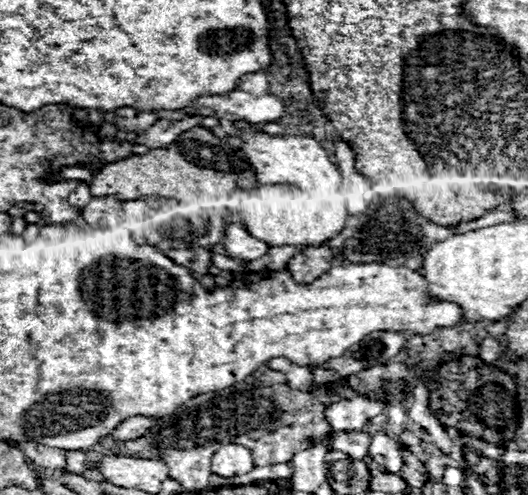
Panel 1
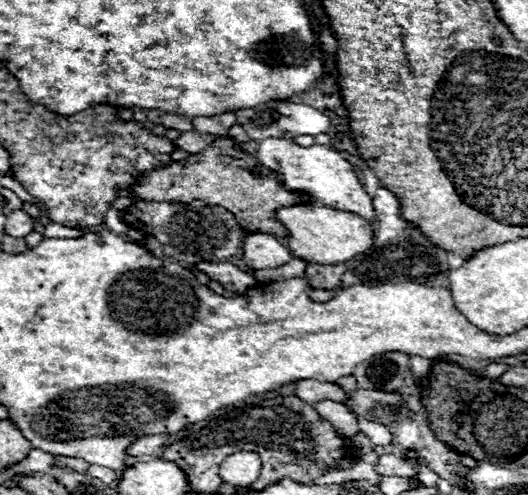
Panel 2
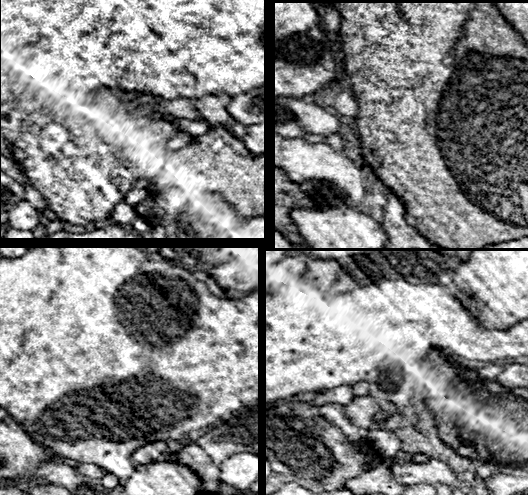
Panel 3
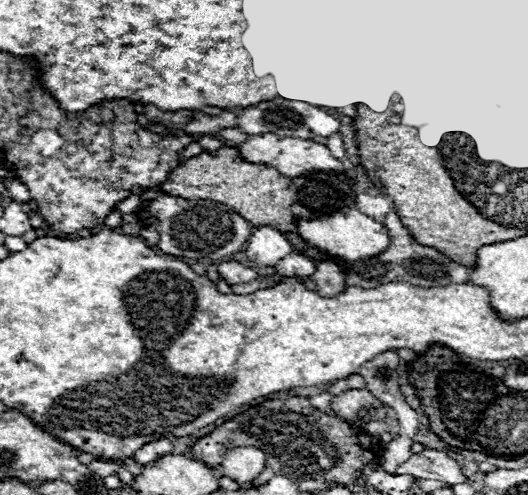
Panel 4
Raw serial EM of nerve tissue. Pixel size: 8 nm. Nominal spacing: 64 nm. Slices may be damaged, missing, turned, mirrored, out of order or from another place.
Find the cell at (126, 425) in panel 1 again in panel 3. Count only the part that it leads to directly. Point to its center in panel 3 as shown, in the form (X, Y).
(150, 452)

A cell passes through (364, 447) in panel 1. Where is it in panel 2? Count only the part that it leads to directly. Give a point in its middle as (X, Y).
(388, 465)

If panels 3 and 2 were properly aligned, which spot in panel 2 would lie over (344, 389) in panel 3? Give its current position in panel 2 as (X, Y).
(336, 382)

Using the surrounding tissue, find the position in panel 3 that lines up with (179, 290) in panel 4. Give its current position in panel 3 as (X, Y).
(178, 294)

